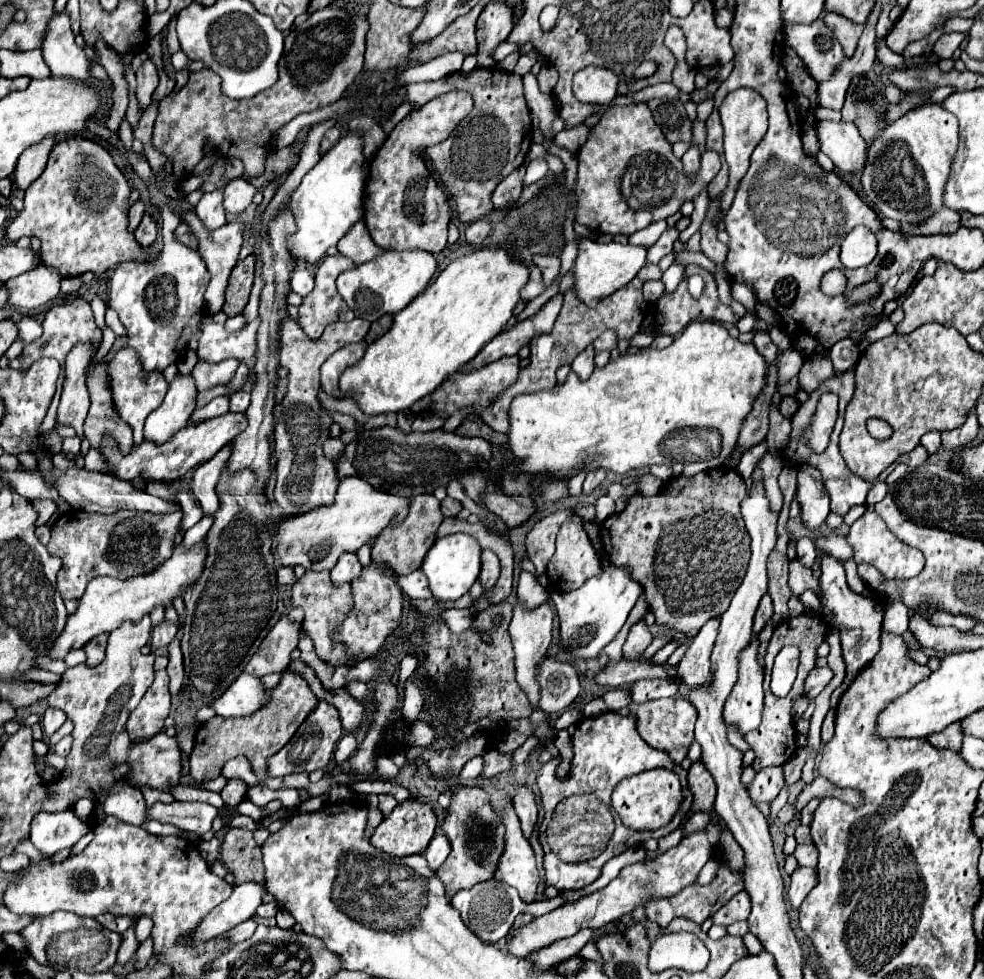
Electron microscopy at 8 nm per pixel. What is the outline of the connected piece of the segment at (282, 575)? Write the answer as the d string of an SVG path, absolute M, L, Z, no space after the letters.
M282 567L276 573L279 585L293 585L298 579L296 578L293 567Z

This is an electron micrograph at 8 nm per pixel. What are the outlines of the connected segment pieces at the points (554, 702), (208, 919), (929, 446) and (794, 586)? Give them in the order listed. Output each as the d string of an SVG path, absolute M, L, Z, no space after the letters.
M550 655L536 665L536 681L540 687L540 709L560 715L580 693L580 681L570 663L560 663Z
M250 881L250 883L236 885L232 895L222 905L212 909L212 913L208 913L204 917L202 925L198 929L194 929L194 933L190 933L190 939L208 941L210 937L230 931L238 923L250 919L256 913L258 905L262 905L264 893L266 893L264 883Z
M938 431L926 433L926 435L922 437L922 445L926 445L926 451L928 451L930 455L936 453L936 451L942 447L942 443L940 443L940 433L938 433Z
M798 559L790 561L788 585L794 595L802 595L802 591L806 591L806 589L812 589L814 593L818 593L818 579L814 579L812 571L808 567L804 567L802 563L798 563Z

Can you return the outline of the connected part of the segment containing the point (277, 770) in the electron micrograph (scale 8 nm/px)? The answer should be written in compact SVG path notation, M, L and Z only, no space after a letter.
M318 701L318 705L310 711L306 721L302 721L298 731L294 733L294 737L276 755L268 759L268 777L284 777L290 773L312 773L316 769L324 769L332 759L332 753L340 737L342 727L338 709L328 701Z

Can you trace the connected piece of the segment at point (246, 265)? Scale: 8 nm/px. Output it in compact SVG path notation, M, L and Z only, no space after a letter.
M248 255L246 259L236 263L236 267L230 275L230 283L226 289L226 303L222 307L224 315L234 317L238 313L242 313L242 309L246 307L248 297L250 297L252 279L254 279L254 255Z

